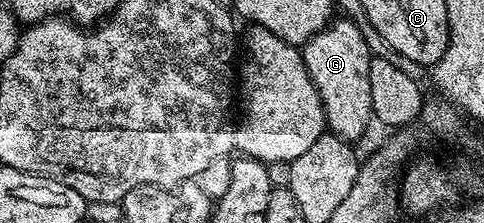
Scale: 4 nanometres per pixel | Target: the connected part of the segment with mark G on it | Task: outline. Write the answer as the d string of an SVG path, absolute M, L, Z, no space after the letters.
M337 18L335 21L323 27L315 37L306 44L303 44L304 67L308 70L308 79L316 86L320 94L319 106L324 108L324 121L327 130L339 139L345 139L347 143L355 144L368 131L368 126L373 126L374 116L370 105L370 65L372 64L373 52L368 52L368 43L360 32L356 23L348 19Z

